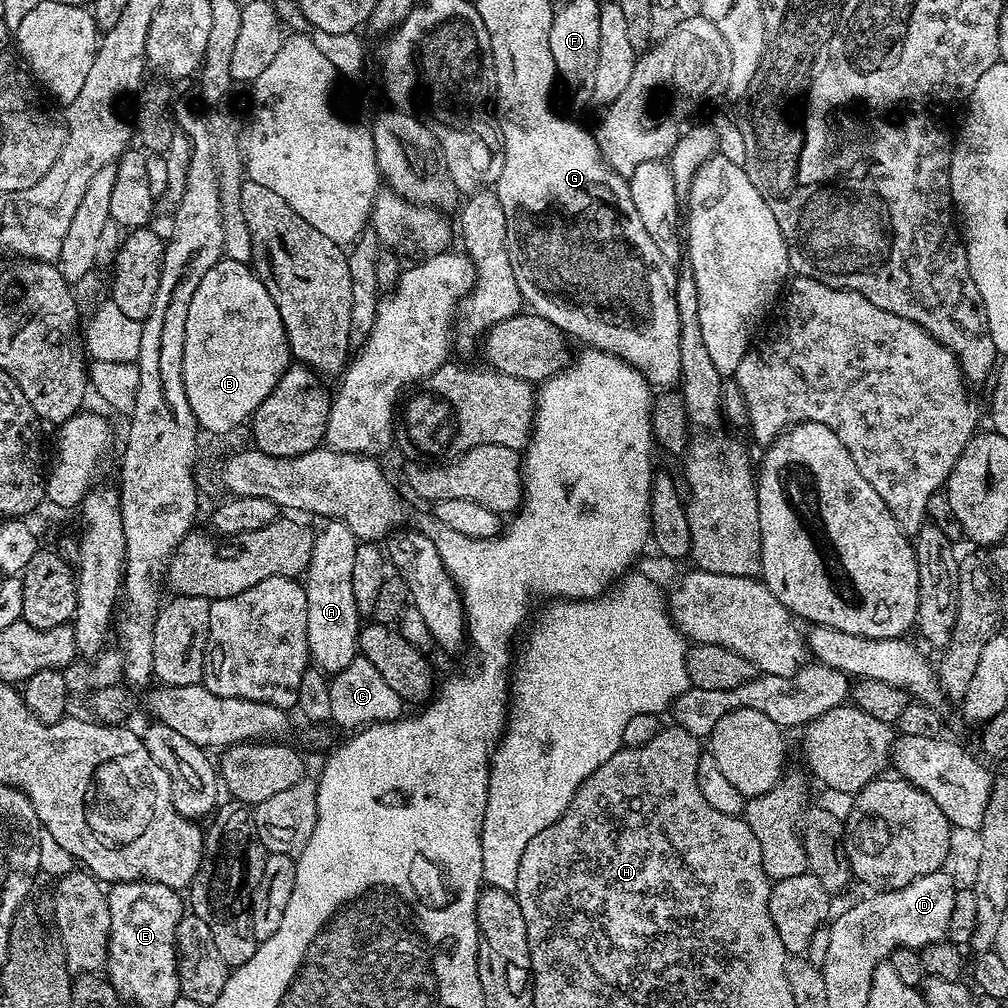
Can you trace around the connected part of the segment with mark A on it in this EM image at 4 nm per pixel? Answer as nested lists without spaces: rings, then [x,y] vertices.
[[[327,521],[320,532],[315,535],[314,550],[304,575],[307,594],[307,644],[313,663],[329,675],[336,675],[353,661],[359,653],[359,635],[362,627],[362,616],[357,610],[354,599],[354,556],[359,544],[355,534],[342,521]]]

